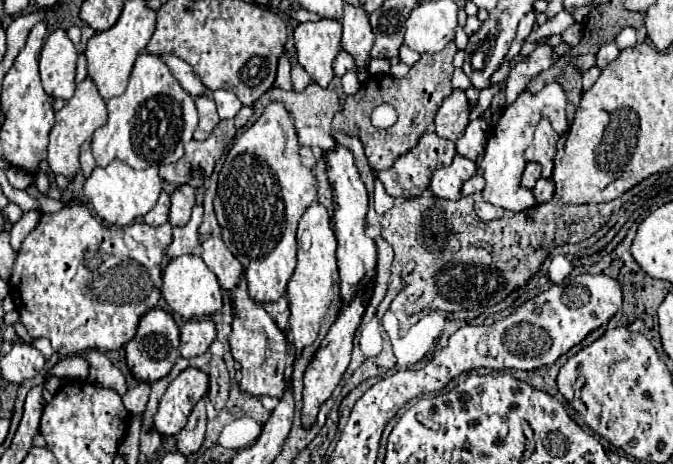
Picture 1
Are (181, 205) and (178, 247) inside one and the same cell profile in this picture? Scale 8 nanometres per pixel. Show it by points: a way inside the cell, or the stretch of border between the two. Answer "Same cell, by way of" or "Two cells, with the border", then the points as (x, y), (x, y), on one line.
Two cells, with the border (173, 228), (185, 226), (189, 222), (189, 219), (192, 215), (192, 210), (196, 205)

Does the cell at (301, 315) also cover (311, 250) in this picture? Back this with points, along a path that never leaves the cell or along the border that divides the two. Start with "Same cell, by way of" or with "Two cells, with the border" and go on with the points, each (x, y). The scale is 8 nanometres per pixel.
Same cell, by way of (313, 283)

